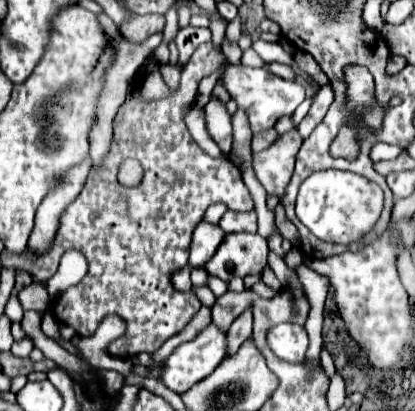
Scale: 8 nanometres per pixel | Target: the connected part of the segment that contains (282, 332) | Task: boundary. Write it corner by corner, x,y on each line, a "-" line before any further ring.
282,323
268,329
266,343
278,359
288,363
304,363
308,349
308,333
302,325

